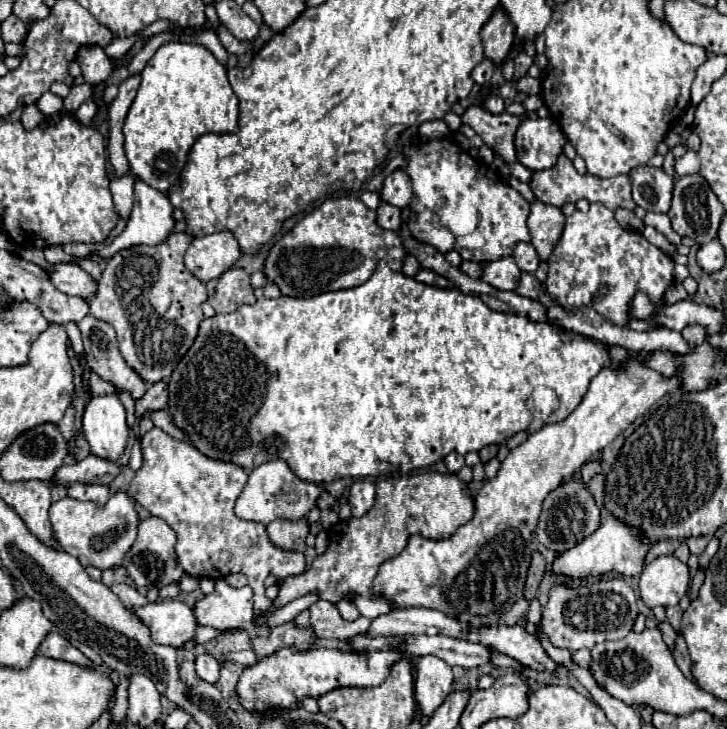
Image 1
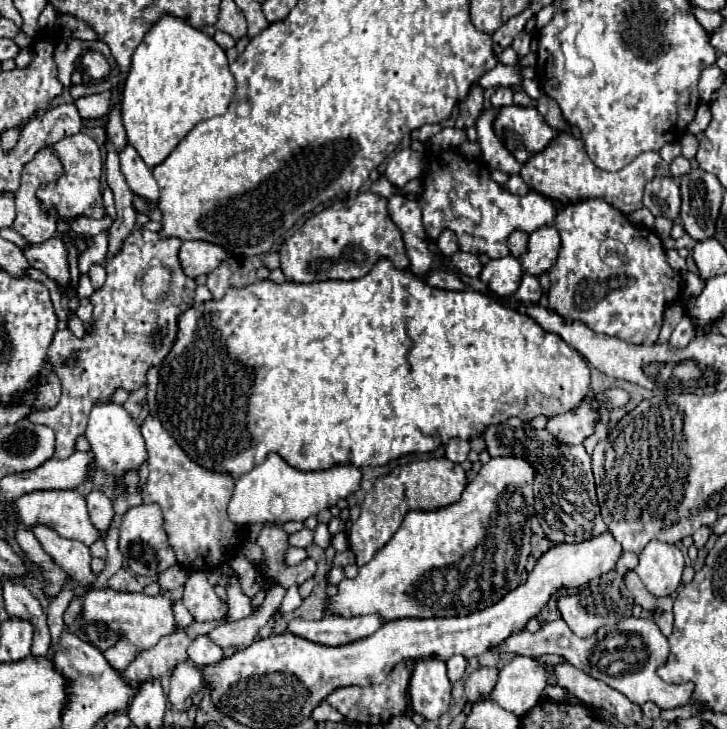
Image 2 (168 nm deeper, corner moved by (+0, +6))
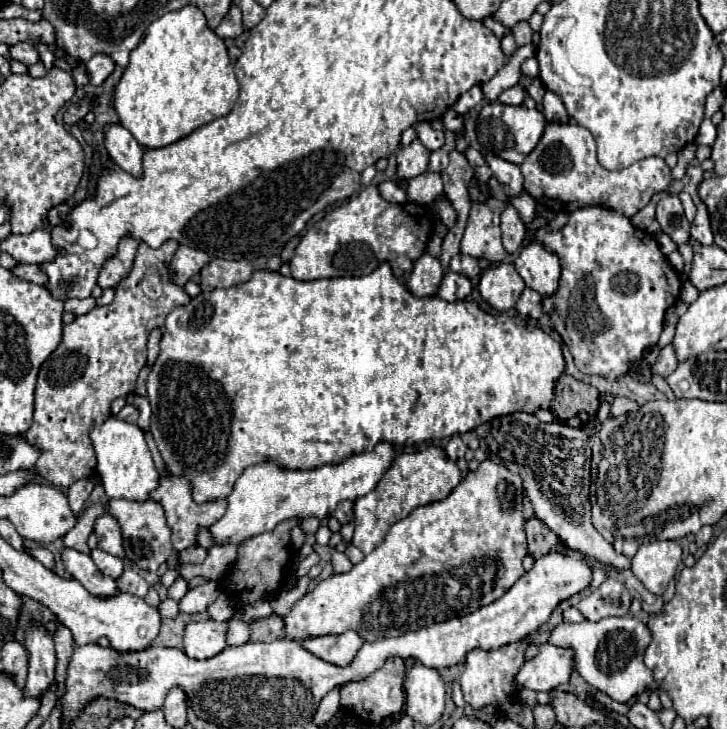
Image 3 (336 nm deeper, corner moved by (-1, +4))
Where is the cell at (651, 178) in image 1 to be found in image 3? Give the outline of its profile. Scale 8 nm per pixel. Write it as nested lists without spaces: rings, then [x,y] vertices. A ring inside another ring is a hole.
[[[667,191],[667,197],[663,197],[657,203],[657,221],[663,229],[663,233],[667,233],[679,245],[679,251],[685,261],[681,275],[687,279],[691,273],[693,253],[691,253],[691,243],[689,243],[689,223],[683,215],[683,205],[681,205],[677,193]]]

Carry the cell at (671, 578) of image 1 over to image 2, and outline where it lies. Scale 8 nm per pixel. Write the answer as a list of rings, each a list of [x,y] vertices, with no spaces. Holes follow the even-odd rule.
[[[650,541],[640,551],[640,561],[636,565],[636,573],[644,581],[646,589],[654,597],[674,595],[684,569],[684,555],[676,545],[668,545],[662,541]]]

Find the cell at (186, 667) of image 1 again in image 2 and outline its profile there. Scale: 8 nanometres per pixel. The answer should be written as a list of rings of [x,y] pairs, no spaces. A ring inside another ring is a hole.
[[[184,661],[172,671],[170,693],[168,699],[172,703],[172,711],[188,711],[196,693],[202,689],[202,677],[194,663]]]

